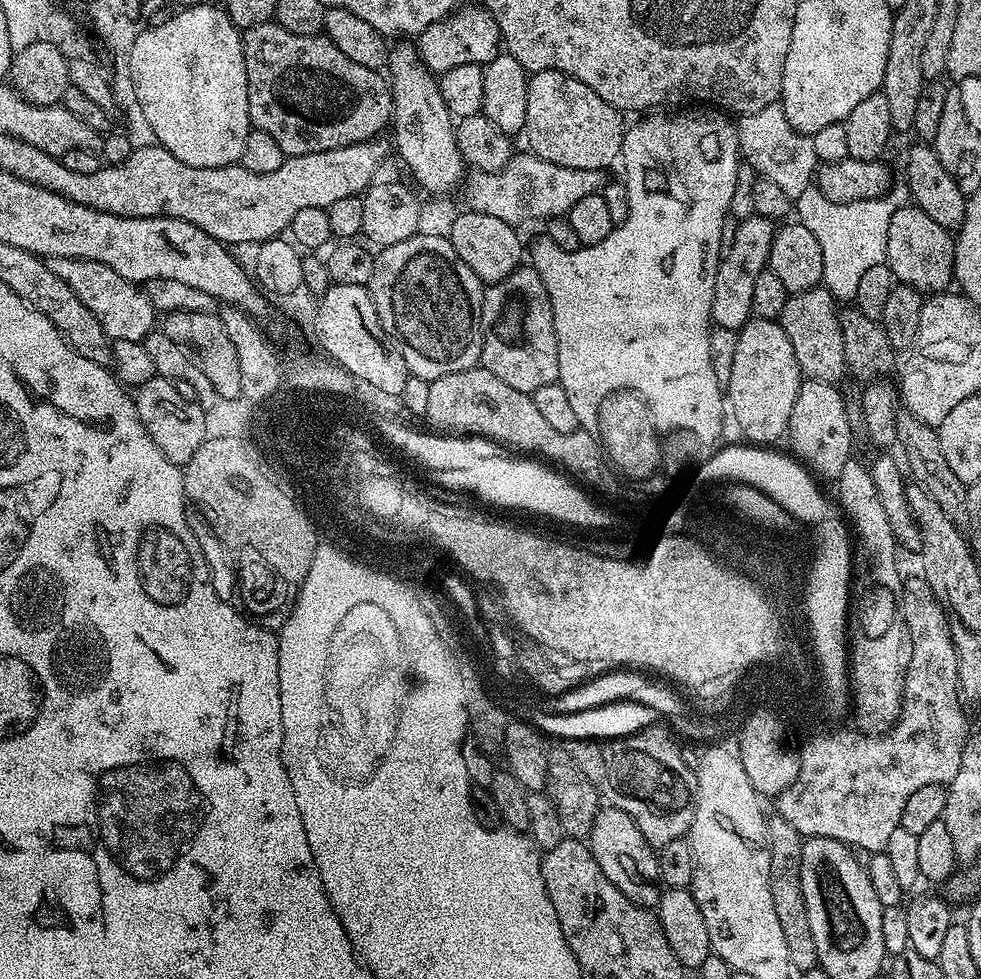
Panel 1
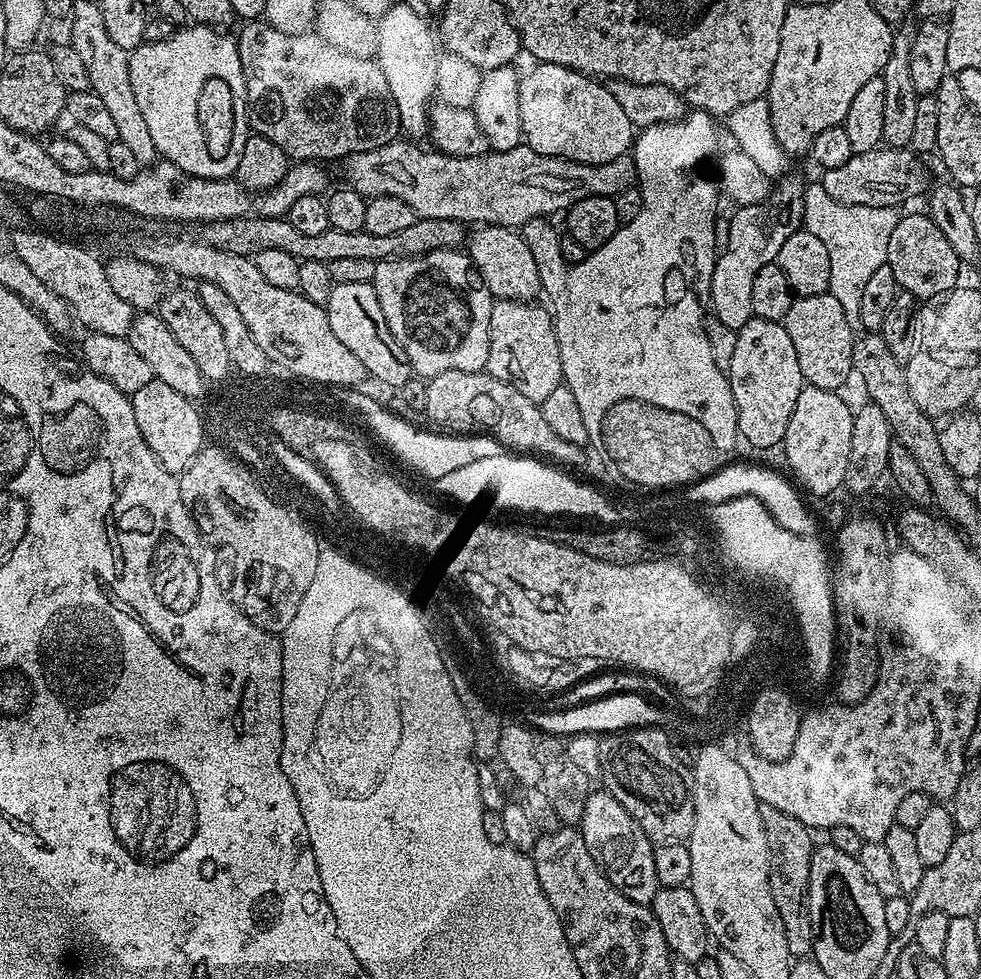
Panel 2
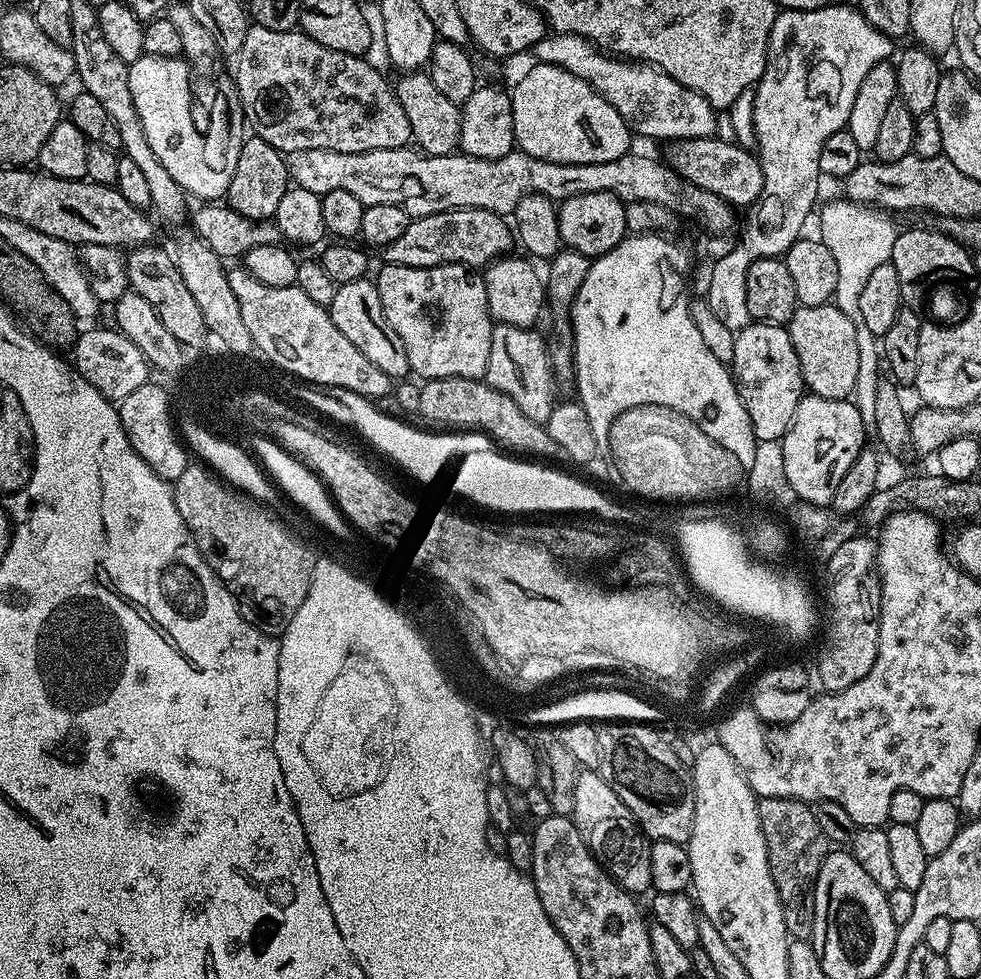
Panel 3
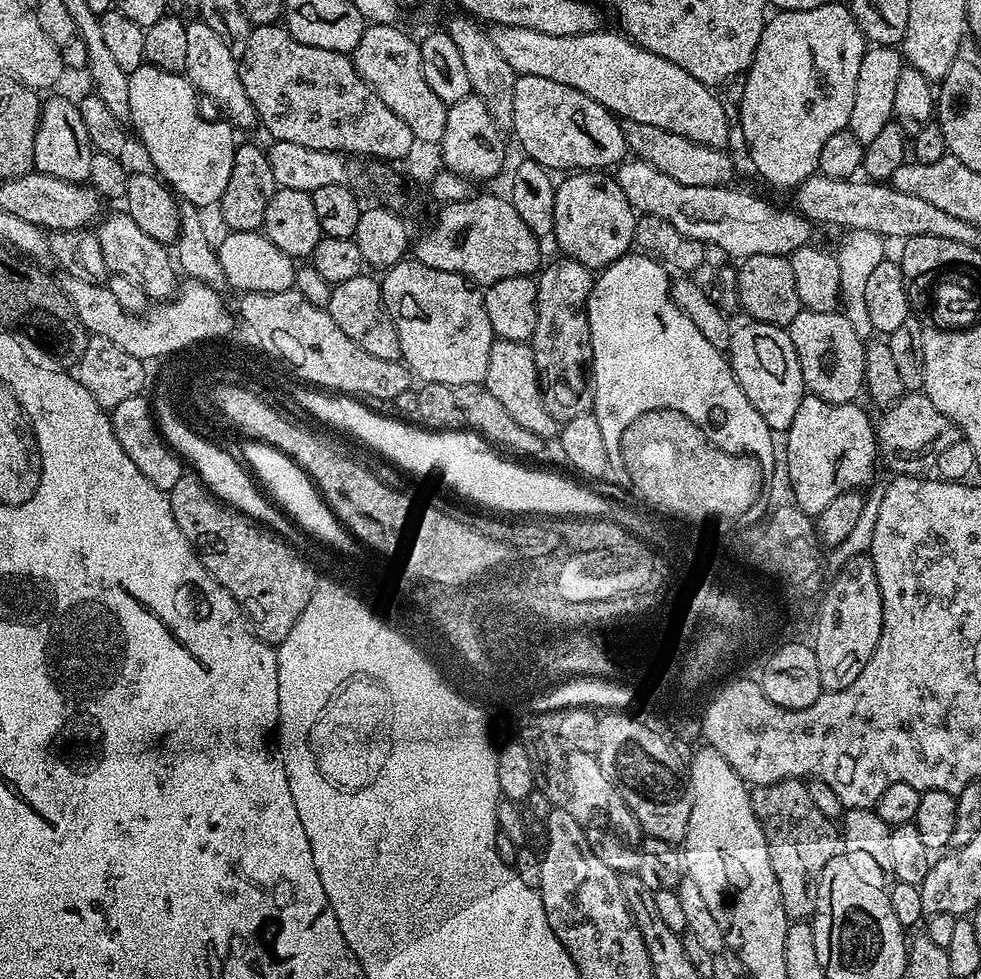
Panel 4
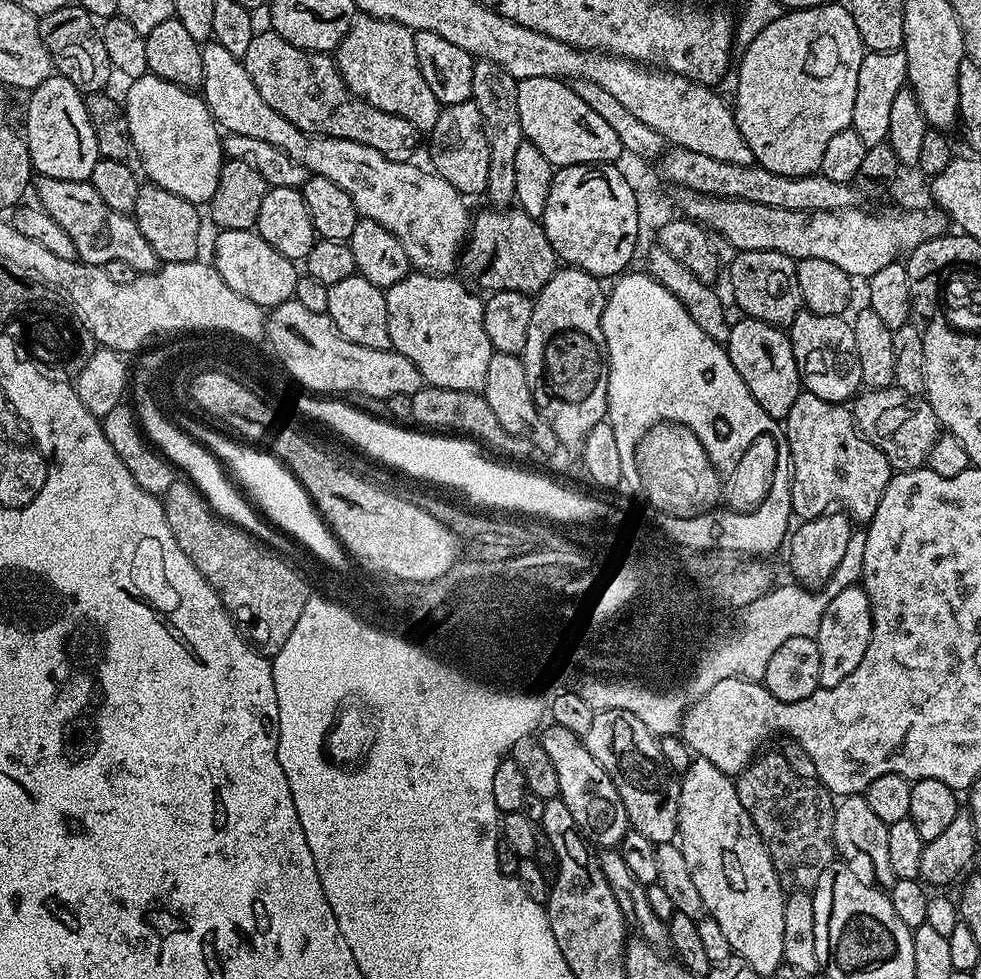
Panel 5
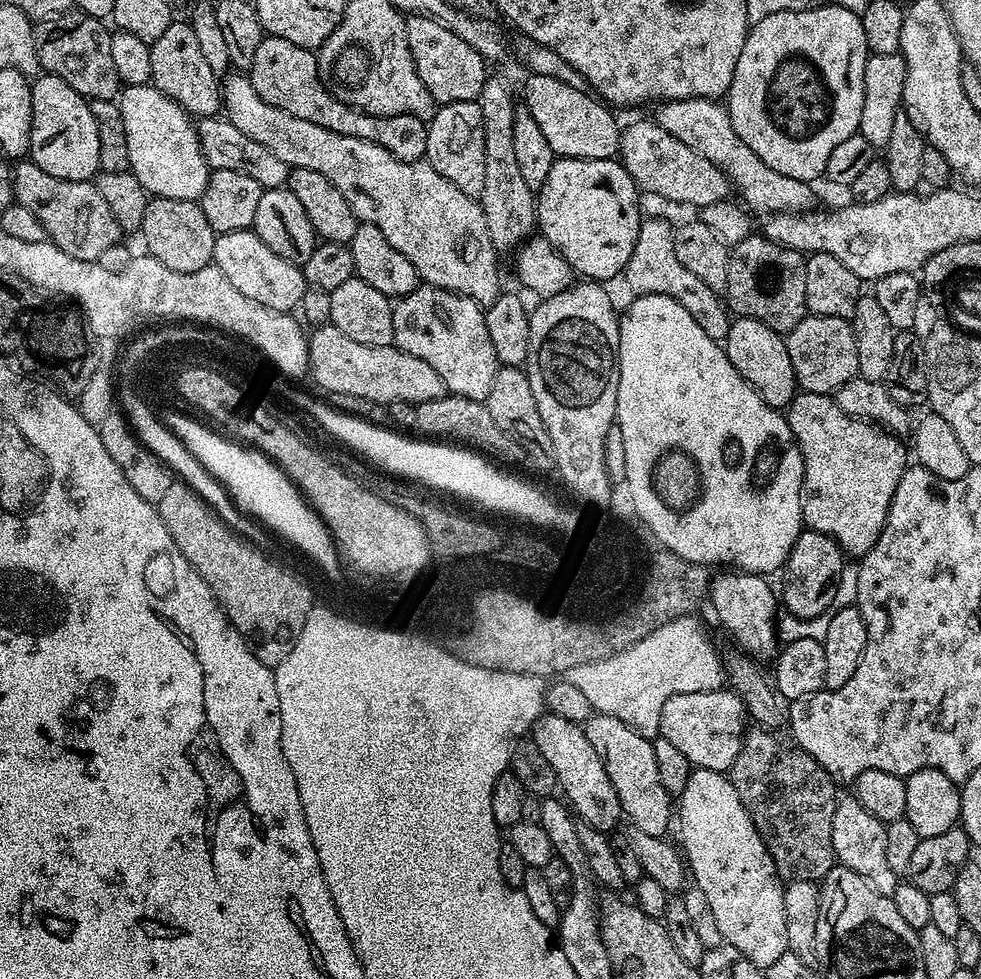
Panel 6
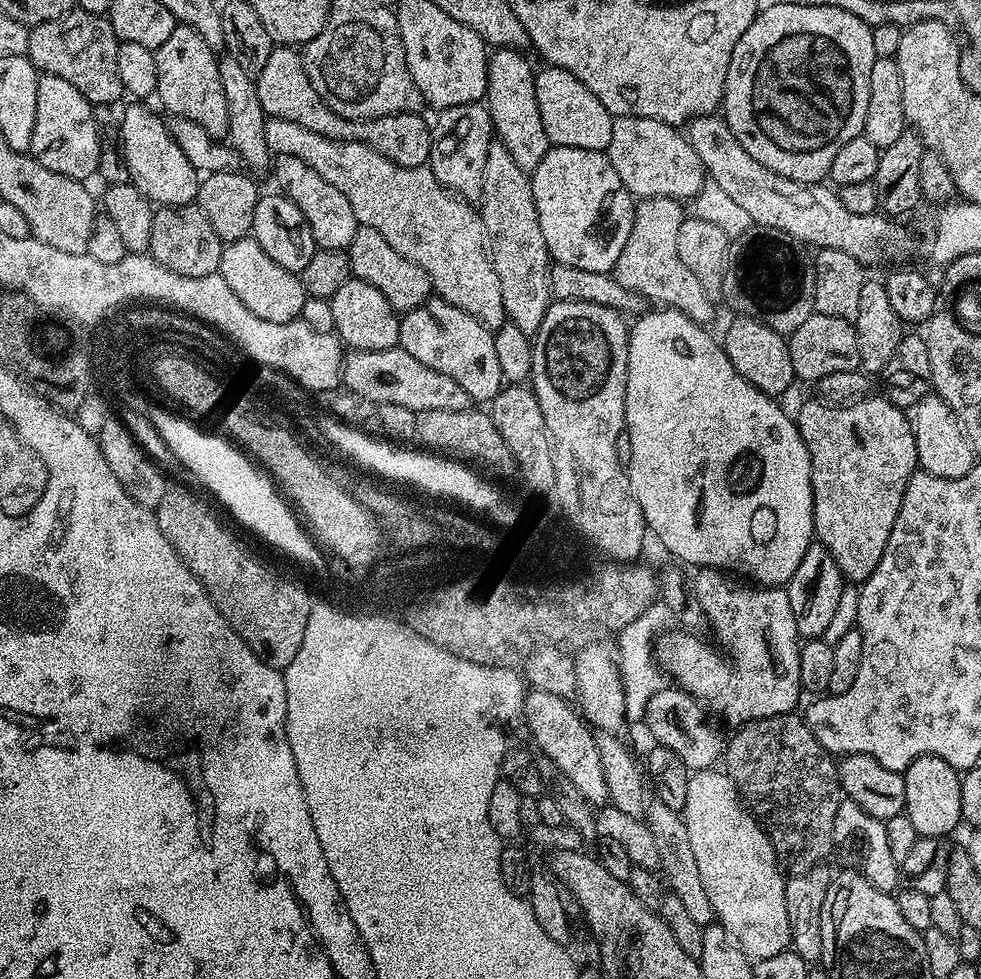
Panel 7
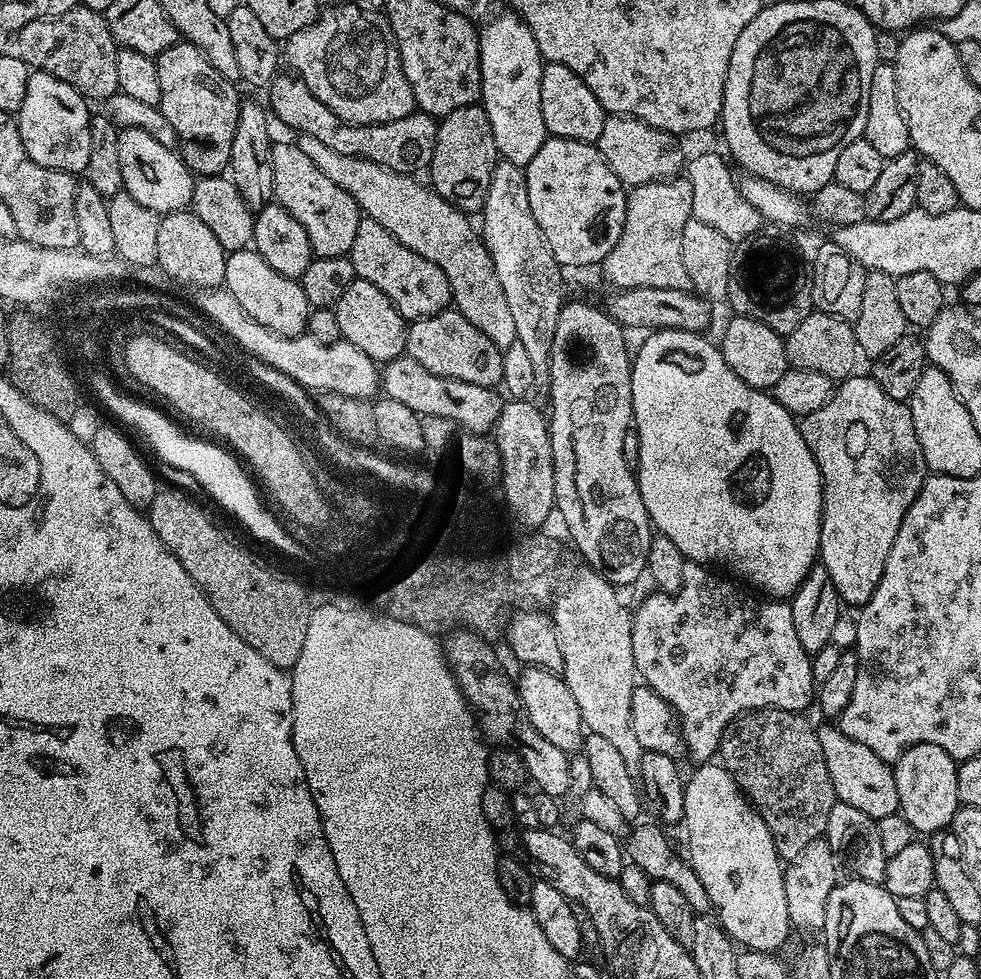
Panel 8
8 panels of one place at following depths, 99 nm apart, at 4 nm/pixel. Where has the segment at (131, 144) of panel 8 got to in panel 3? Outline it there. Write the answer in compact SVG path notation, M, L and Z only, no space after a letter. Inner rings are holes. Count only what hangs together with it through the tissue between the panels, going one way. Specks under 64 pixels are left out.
M145 54L129 64L128 77L138 118L142 118L142 130L146 130L146 142L150 142L158 162L166 166L170 178L174 178L189 197L197 196L197 201L216 202L227 197L234 166L238 166L238 150L242 150L246 136L232 136L232 140L228 140L228 152L220 152L220 156L212 156L212 152L204 148L204 140L192 132L189 61L180 56Z

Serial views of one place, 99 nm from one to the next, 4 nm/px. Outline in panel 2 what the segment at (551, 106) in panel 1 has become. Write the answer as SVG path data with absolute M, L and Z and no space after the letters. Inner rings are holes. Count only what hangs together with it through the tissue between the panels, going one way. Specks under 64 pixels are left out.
M539 62L531 66L528 73L521 75L518 90L523 143L538 154L583 164L614 162L614 158L629 155L634 126L607 83L566 66Z

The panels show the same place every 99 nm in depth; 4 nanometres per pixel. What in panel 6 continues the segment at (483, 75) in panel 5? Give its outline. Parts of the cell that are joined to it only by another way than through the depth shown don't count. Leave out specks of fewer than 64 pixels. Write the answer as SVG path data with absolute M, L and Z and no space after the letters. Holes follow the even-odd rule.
M489 78L484 81L478 103L482 110L486 142L486 186L482 186L482 194L478 199L486 214L486 230L490 230L492 244L498 250L515 249L537 231L538 225L536 197L530 186L526 186L514 155L512 92L502 81Z

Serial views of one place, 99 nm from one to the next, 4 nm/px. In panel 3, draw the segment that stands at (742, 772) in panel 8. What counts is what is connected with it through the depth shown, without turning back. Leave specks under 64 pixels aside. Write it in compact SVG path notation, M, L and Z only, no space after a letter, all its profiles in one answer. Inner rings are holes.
M763 798L758 804L760 825L768 851L770 874L774 878L774 886L778 890L778 898L782 902L782 918L786 918L786 930L793 940L811 940L814 930L814 894L816 879L820 867L830 851L830 842L822 834L816 821L815 811L803 800L790 798Z

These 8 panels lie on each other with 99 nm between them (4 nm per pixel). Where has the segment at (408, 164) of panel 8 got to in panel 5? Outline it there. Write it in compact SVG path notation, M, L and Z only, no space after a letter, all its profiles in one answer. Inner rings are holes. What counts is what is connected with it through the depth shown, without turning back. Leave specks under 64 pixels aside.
M271 30L257 31L242 58L250 82L258 86L258 94L266 101L270 110L278 110L282 118L287 118L298 126L298 130L311 136L346 138L350 142L362 142L370 150L378 150L394 162L409 163L416 152L418 133L406 118L386 114L378 106L370 106L358 98L346 86L340 76L335 59L326 52L307 52L282 38Z

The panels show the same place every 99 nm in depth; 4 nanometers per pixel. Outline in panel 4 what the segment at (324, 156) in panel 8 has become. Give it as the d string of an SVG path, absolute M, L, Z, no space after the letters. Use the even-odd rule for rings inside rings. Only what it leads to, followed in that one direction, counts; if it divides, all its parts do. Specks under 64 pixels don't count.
M199 18L186 23L186 75L207 99L212 100L226 117L229 124L240 128L257 127L256 111L246 98L246 86L242 86L238 58L230 54L230 49L218 38L215 30L210 30L206 22Z

